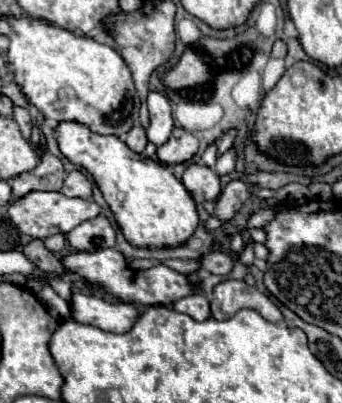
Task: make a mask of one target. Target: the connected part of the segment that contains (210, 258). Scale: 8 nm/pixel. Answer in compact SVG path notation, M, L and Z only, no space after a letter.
M210 252L202 258L202 268L212 274L226 276L234 268L234 258L230 258L230 254L226 252Z

